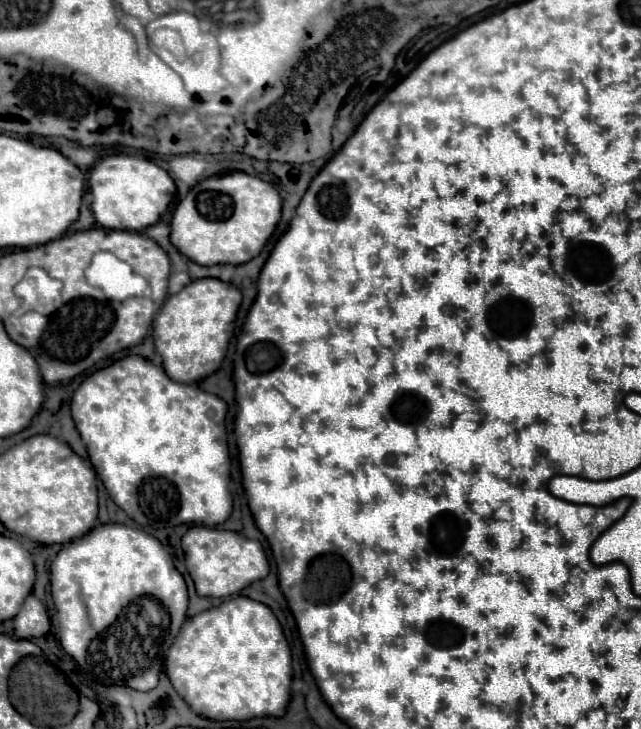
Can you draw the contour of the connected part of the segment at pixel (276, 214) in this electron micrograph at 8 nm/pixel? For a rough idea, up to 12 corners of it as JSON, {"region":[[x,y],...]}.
{"region":[[263,179],[199,181],[171,243],[199,265],[241,265],[281,219]]}

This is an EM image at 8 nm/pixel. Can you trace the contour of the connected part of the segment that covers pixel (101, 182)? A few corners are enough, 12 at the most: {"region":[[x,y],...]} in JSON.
{"region":[[133,155],[89,173],[105,229],[143,231],[175,195],[169,173]]}

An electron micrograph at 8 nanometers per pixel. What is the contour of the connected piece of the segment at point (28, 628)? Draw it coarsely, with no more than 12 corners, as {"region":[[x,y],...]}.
{"region":[[29,595],[13,619],[17,639],[43,637],[49,617]]}

